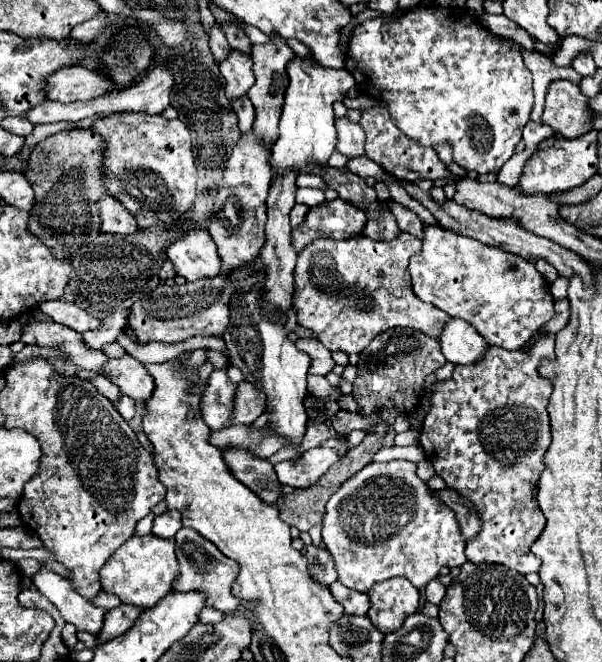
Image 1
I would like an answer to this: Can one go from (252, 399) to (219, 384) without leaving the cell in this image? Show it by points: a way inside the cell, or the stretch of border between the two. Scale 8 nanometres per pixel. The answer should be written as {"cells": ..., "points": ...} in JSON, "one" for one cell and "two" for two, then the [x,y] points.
{"cells":"two","points":[[232,424],[232,412],[234,398],[236,397],[237,384]]}

